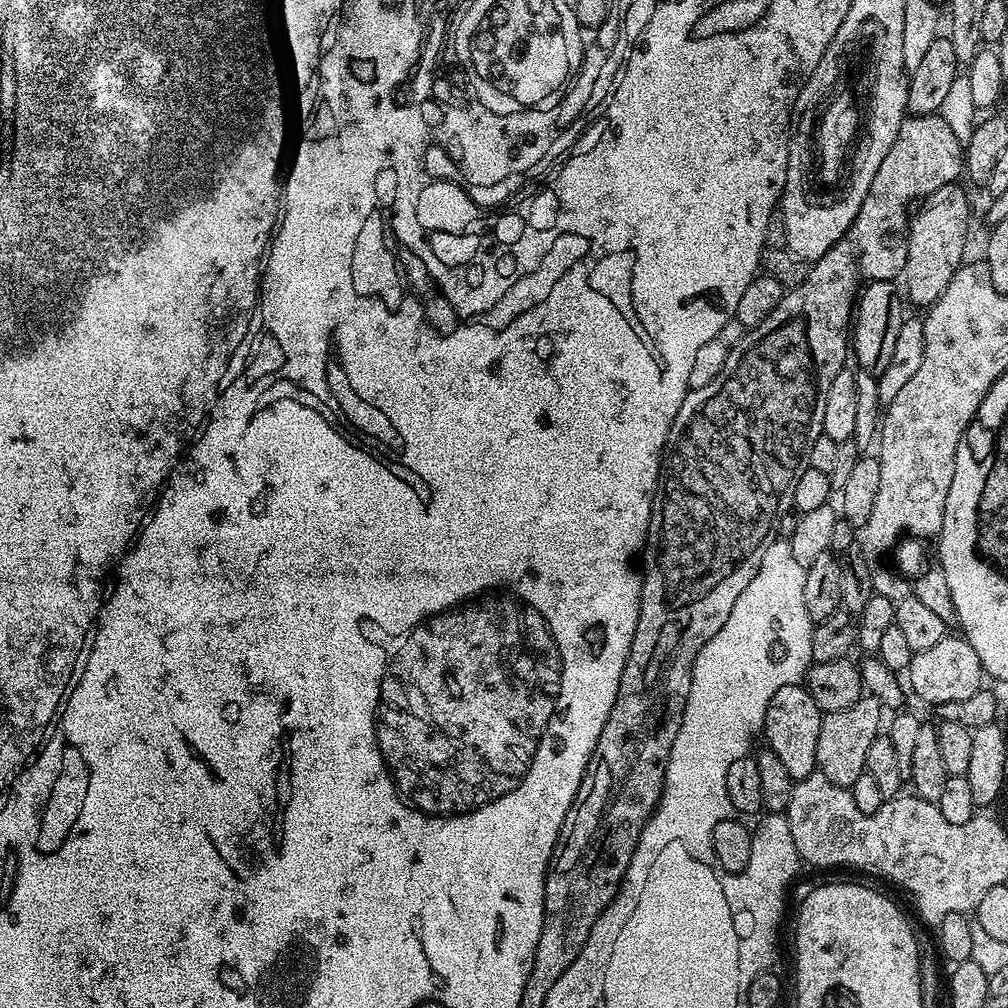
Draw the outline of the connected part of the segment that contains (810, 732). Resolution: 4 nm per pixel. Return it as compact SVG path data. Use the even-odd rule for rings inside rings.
M803 683L782 686L766 706L762 740L768 743L765 744L767 751L778 754L793 781L805 780L809 774L817 771L816 751L821 719L820 708Z

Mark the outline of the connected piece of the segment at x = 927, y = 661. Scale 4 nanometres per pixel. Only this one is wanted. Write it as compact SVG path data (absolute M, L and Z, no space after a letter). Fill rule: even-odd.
M945 634L942 642L921 652L912 653L912 661L906 673L906 684L911 695L913 692L929 706L962 702L965 698L970 698L970 694L981 691L980 679L985 679L986 673L980 665L978 654L974 654L974 646L970 646L970 642L964 639L963 635L955 635Z

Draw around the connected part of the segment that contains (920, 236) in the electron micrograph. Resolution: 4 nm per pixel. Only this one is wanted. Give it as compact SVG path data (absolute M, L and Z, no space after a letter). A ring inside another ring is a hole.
M959 183L947 184L934 190L934 194L925 196L908 226L908 253L902 273L903 291L907 303L917 304L921 310L927 310L934 302L938 302L942 290L950 286L950 278L954 278L966 260L964 247L968 244L968 215L972 208L968 205L967 194L960 187Z

